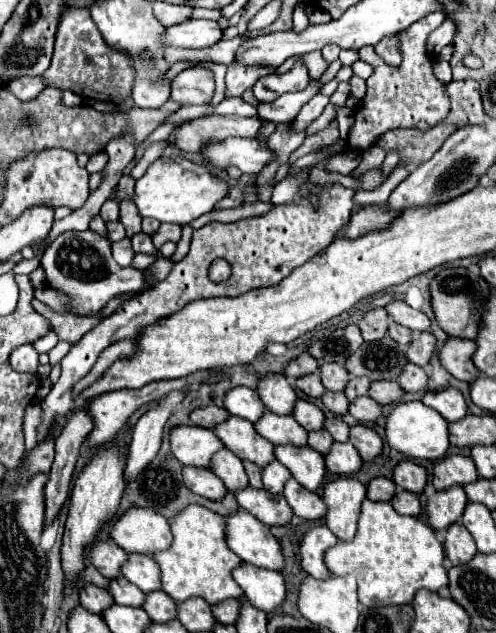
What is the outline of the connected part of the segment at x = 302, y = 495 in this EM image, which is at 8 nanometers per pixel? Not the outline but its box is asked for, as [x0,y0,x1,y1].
[282,478,326,520]

